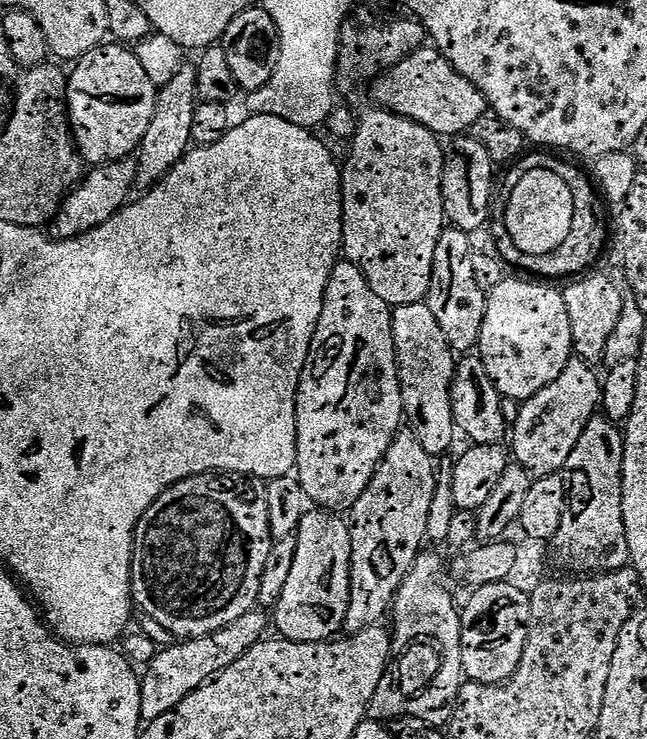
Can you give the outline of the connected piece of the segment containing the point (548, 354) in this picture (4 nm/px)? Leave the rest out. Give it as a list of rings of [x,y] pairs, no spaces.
[[[505,278],[493,292],[487,293],[486,299],[488,305],[486,306],[486,314],[482,322],[482,334],[480,335],[480,343],[478,345],[478,357],[485,364],[486,374],[493,380],[493,384],[500,392],[501,397],[514,399],[519,402],[528,400],[534,394],[538,394],[538,390],[550,386],[550,382],[554,382],[554,378],[558,378],[558,374],[562,374],[562,370],[566,370],[569,360],[573,359],[574,356],[572,335],[570,334],[570,314],[566,314],[566,302],[564,301],[563,291],[559,287],[557,289],[551,288],[553,285],[548,282],[537,282],[532,278],[525,279],[512,280],[512,278]]]

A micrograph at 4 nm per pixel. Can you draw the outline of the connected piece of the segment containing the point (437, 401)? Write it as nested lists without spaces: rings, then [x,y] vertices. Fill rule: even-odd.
[[[426,302],[395,305],[392,308],[392,333],[394,334],[396,365],[400,371],[400,389],[407,427],[412,435],[418,438],[418,442],[422,442],[422,450],[426,450],[426,454],[434,458],[443,457],[442,454],[451,446],[452,439],[458,436],[451,406],[451,386],[458,363],[457,357],[452,347],[446,342],[446,334],[442,334],[442,326],[438,326],[438,318],[434,318]]]

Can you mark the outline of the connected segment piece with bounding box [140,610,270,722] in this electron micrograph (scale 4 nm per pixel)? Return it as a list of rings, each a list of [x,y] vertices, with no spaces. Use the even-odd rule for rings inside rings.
[[[253,610],[242,614],[242,618],[234,618],[222,630],[212,633],[210,636],[197,636],[184,638],[179,642],[172,642],[169,648],[161,647],[156,656],[143,669],[140,689],[142,690],[142,714],[141,721],[157,720],[162,718],[170,710],[174,710],[183,702],[190,693],[198,690],[208,683],[219,672],[224,672],[246,650],[265,639],[264,632],[270,628],[270,616],[267,611]]]

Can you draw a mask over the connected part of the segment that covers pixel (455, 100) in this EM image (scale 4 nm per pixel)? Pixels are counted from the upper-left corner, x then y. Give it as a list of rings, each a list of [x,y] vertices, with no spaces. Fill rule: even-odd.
[[[434,46],[412,52],[402,62],[371,81],[372,96],[379,107],[426,126],[436,136],[451,138],[471,133],[474,122],[488,111],[488,99],[479,92]]]

